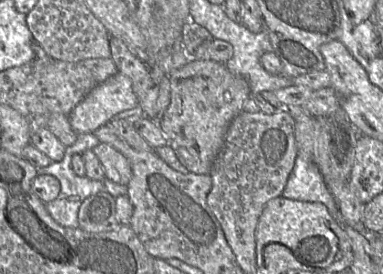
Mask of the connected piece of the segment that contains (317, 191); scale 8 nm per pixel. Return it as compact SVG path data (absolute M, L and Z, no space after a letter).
M308 153L298 154L294 168L281 195L284 198L297 201L322 203L343 228L347 225L318 166Z

